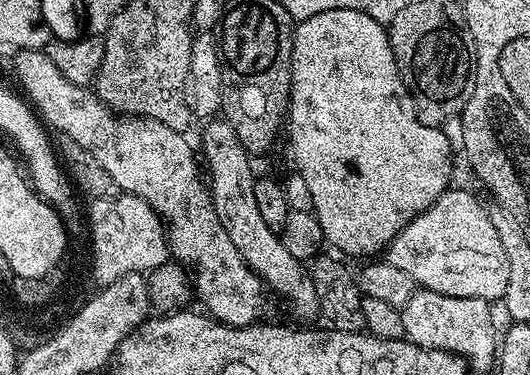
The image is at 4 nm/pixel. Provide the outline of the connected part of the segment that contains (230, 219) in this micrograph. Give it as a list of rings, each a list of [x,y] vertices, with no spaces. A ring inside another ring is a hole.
[[[213,118],[208,121],[205,133],[201,136],[201,148],[205,151],[203,164],[209,167],[207,191],[213,201],[213,209],[219,222],[229,232],[231,242],[235,242],[235,250],[243,258],[243,262],[263,281],[266,289],[273,292],[289,307],[289,312],[297,322],[313,322],[321,316],[321,303],[315,294],[312,275],[306,265],[295,258],[295,254],[287,254],[287,246],[283,246],[280,235],[263,222],[259,215],[259,205],[255,202],[253,182],[255,171],[249,163],[251,157],[239,142],[235,130],[224,118]]]

